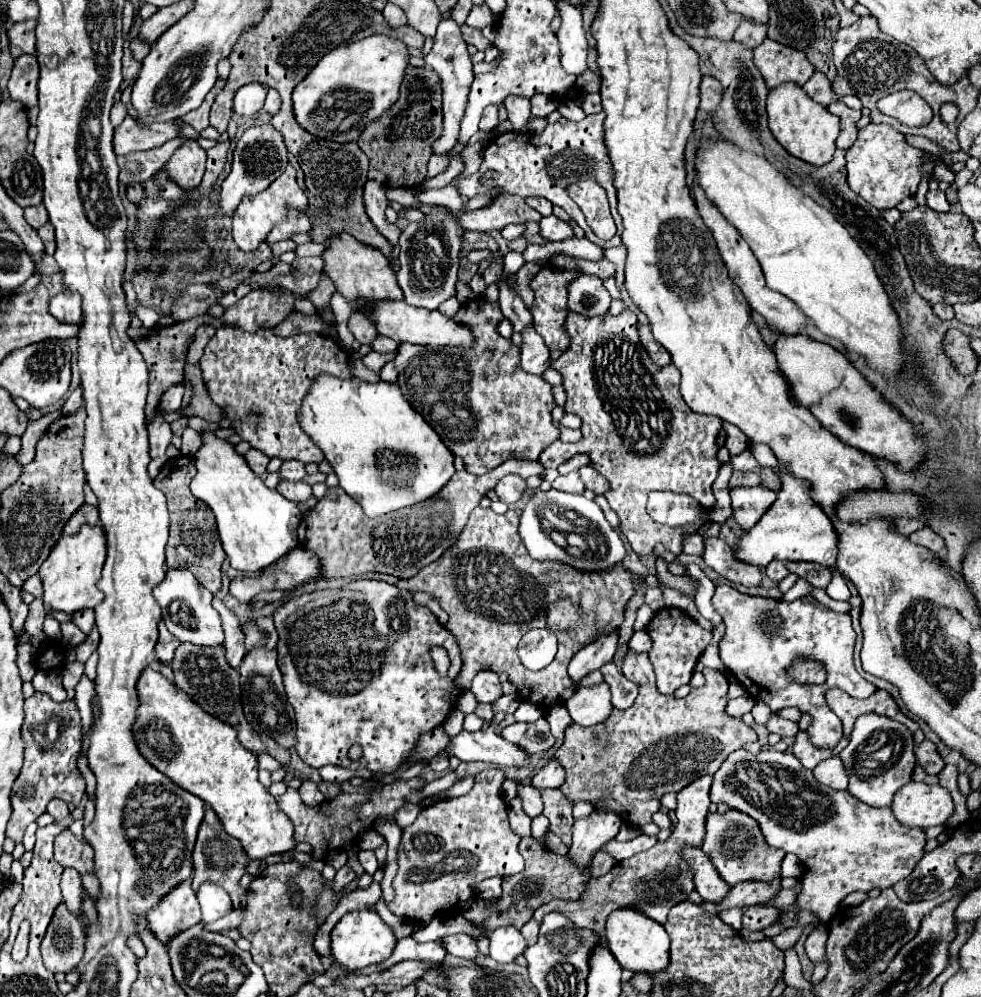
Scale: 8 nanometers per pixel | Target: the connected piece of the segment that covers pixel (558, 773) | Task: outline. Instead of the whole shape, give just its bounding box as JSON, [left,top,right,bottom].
[532,756,564,788]

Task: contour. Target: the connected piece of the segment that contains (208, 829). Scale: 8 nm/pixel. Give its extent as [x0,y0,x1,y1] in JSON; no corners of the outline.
[192,808,250,910]

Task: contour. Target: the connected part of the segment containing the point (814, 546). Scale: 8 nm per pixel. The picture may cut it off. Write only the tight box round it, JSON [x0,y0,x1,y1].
[734,444,838,566]

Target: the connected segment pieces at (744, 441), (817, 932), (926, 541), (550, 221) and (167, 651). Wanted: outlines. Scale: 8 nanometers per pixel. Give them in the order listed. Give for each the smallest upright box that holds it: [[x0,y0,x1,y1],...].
[[722,422,750,456],[806,922,826,964],[908,526,944,552],[540,214,574,242],[156,622,180,664]]

